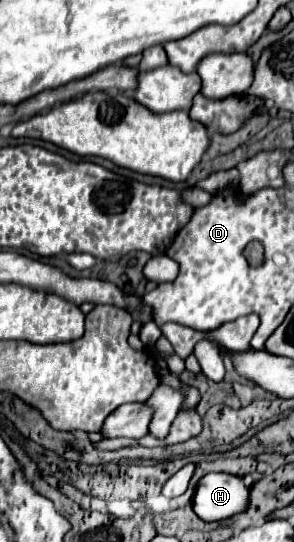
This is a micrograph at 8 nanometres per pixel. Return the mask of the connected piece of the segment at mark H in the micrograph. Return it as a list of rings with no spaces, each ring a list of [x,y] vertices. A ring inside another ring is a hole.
[[[209,473],[199,481],[193,509],[203,521],[221,521],[243,513],[249,503],[249,489],[243,479],[229,473]]]

